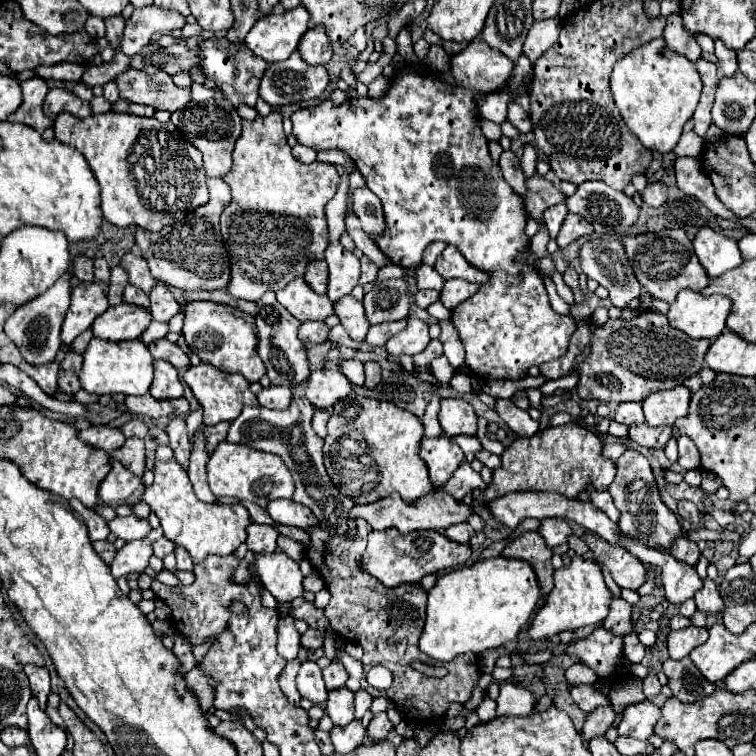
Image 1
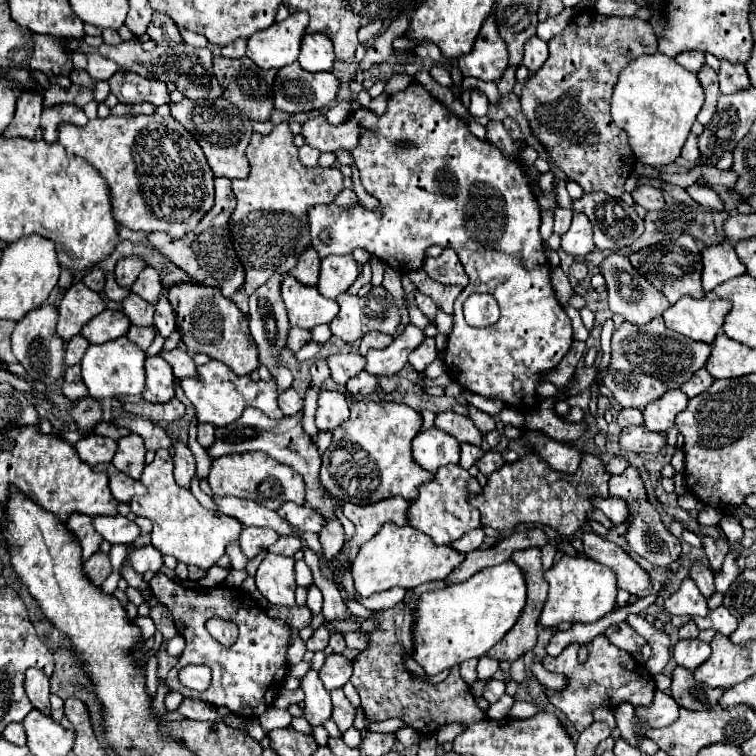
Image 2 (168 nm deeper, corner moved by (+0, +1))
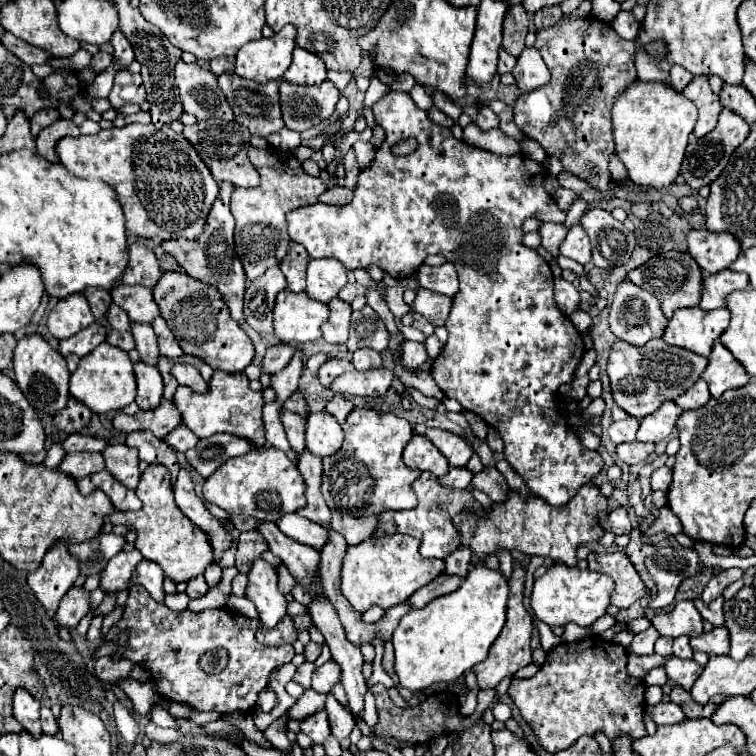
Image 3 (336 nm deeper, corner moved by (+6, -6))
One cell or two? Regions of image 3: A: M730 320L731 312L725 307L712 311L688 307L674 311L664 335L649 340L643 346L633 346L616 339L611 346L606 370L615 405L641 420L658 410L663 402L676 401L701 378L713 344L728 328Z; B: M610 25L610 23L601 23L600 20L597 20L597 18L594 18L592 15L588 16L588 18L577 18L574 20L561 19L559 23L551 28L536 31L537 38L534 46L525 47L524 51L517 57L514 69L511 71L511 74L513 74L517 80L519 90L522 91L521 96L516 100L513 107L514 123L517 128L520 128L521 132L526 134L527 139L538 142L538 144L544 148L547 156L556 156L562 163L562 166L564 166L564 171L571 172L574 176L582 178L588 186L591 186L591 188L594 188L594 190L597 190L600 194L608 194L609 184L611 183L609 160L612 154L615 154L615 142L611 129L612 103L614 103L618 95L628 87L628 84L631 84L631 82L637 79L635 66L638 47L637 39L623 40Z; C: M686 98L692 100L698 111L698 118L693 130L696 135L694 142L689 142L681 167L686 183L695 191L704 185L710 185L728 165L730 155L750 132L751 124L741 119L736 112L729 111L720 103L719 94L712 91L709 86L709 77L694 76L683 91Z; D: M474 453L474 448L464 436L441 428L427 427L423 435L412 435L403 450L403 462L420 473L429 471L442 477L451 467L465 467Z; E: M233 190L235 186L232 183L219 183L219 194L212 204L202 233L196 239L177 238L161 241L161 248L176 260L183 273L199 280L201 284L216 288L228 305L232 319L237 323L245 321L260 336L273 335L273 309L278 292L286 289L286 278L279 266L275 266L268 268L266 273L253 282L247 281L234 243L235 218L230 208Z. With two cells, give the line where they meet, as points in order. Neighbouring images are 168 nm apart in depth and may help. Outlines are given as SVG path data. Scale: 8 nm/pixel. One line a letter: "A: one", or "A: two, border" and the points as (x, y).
A: two, border (661, 336), (668, 343), (684, 347), (707, 357)
B: two, border (533, 46), (539, 51), (550, 76), (549, 80), (542, 86), (522, 93)
C: two, border (722, 106), (714, 127), (700, 137), (696, 137)
D: two, border (423, 435), (428, 438), (447, 460), (450, 467)
E: two, border (248, 282), (242, 297), (242, 310), (245, 320)

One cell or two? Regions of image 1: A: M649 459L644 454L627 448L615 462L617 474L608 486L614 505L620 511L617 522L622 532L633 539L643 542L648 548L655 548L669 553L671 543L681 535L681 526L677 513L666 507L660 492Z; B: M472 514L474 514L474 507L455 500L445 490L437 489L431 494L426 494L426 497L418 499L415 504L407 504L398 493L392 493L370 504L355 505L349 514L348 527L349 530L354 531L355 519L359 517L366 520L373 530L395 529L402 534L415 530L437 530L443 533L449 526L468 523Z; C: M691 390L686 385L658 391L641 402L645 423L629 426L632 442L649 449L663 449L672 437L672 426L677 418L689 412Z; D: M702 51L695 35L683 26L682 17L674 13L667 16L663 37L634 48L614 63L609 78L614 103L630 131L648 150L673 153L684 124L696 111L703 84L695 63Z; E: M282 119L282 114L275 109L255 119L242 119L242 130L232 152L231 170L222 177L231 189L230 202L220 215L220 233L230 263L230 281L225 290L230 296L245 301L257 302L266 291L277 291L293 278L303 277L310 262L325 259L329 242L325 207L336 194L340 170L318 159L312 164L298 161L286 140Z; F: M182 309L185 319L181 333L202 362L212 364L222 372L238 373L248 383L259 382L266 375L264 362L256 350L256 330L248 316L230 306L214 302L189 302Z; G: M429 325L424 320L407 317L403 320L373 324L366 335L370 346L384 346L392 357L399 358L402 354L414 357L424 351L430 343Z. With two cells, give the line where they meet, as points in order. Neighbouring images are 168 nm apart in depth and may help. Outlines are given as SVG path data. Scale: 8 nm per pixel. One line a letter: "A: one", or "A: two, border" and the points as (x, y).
A: one
B: one
C: two, border (645, 423), (652, 426), (665, 424), (671, 426)
D: two, border (663, 36), (665, 43), (671, 49), (682, 53), (694, 63)
E: one
F: one
G: two, border (407, 319), (405, 326), (392, 335), (385, 344)

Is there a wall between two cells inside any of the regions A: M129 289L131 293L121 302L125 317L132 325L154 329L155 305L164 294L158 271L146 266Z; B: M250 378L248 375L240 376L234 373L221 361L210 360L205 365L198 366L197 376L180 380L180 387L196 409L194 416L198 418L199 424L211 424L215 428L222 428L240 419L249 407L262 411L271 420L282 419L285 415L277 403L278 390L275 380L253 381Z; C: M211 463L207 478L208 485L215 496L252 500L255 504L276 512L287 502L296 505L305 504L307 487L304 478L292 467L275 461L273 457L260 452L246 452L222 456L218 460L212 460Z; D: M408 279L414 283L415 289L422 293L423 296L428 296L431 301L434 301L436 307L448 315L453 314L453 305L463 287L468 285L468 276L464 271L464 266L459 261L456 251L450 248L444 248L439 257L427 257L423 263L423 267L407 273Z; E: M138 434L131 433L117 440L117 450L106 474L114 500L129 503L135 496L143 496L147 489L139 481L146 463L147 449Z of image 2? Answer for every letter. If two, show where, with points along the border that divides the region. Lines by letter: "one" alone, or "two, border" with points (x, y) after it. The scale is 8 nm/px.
A: two, border (131, 293), (134, 292), (154, 306)
B: one
C: one
D: two, border (420, 268), (433, 280), (443, 284), (455, 284), (462, 288)
E: two, border (111, 462), (123, 473), (138, 480)

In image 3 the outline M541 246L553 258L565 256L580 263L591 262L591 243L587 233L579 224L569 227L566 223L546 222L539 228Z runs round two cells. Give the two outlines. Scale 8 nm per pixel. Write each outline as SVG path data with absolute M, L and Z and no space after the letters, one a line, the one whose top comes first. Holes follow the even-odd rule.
M546 222L540 225L541 246L550 252L554 259L561 256L559 246L566 238L568 229L566 223Z
M579 224L569 227L567 236L559 246L561 256L571 258L580 265L591 262L591 243L587 233Z

